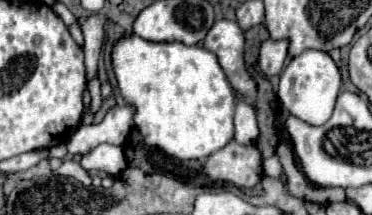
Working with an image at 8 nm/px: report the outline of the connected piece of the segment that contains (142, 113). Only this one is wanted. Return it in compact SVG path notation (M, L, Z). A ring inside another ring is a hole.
M125 35L113 45L111 65L121 97L135 107L133 121L147 145L189 161L207 157L233 139L233 91L211 51L197 45L153 43Z

